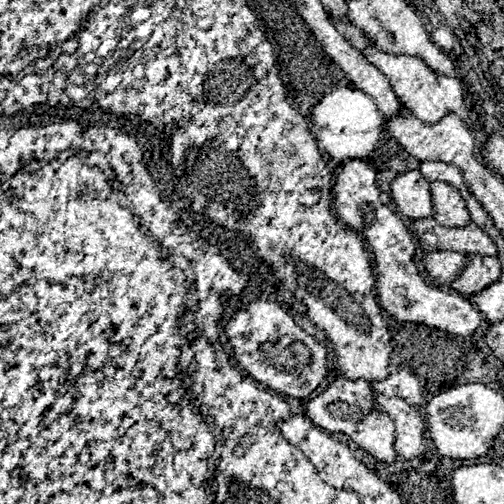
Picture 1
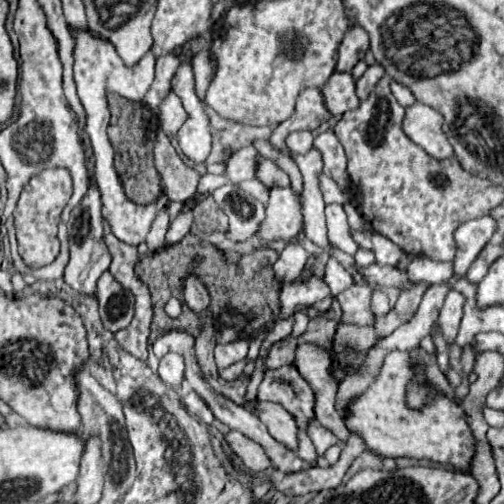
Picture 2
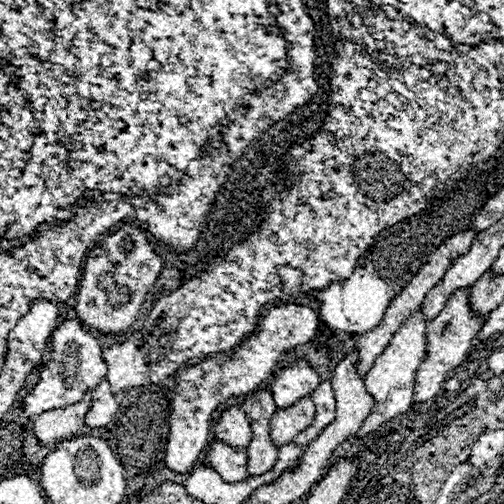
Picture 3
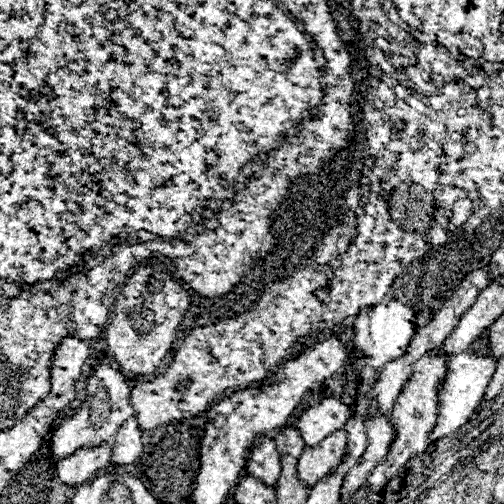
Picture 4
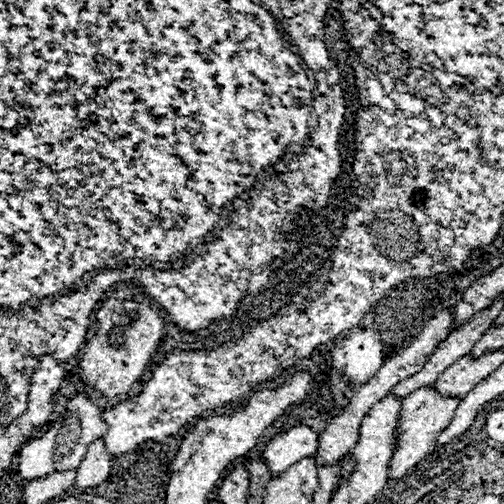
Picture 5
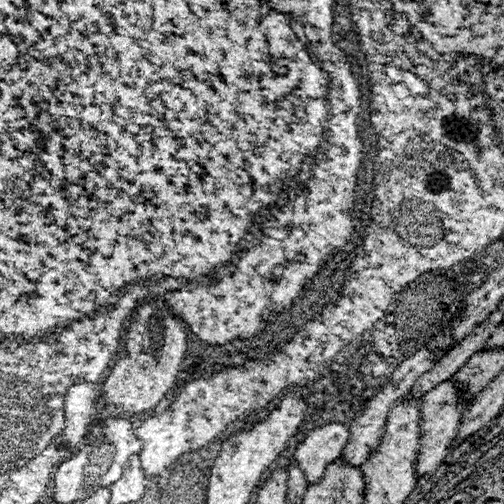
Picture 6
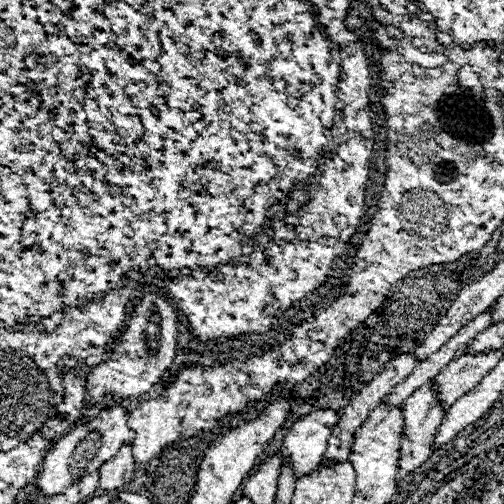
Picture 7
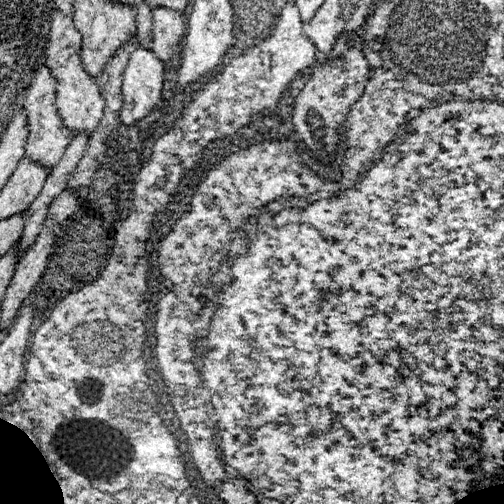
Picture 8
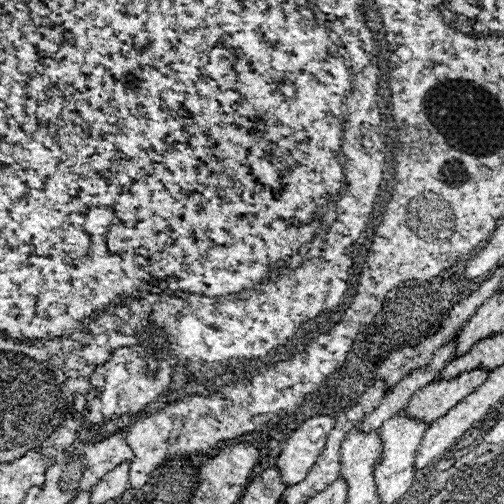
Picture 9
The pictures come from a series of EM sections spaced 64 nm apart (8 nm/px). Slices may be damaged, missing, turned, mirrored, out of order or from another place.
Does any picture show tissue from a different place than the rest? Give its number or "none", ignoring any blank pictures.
2

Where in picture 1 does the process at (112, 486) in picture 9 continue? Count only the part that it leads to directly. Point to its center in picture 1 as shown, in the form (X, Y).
(399, 384)

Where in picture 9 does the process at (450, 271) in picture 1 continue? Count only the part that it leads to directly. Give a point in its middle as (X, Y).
(260, 497)

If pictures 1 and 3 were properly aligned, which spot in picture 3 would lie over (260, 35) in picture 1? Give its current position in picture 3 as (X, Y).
(425, 197)

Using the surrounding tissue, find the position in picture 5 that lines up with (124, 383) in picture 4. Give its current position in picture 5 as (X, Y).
(97, 397)

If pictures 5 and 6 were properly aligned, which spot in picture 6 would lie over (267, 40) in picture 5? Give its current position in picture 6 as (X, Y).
(271, 37)

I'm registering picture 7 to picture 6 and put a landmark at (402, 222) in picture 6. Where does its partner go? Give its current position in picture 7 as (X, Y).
(404, 209)

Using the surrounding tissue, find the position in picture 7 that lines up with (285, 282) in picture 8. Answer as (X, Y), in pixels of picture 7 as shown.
(230, 213)

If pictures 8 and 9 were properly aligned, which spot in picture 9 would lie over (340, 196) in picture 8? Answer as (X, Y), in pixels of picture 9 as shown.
(151, 277)

